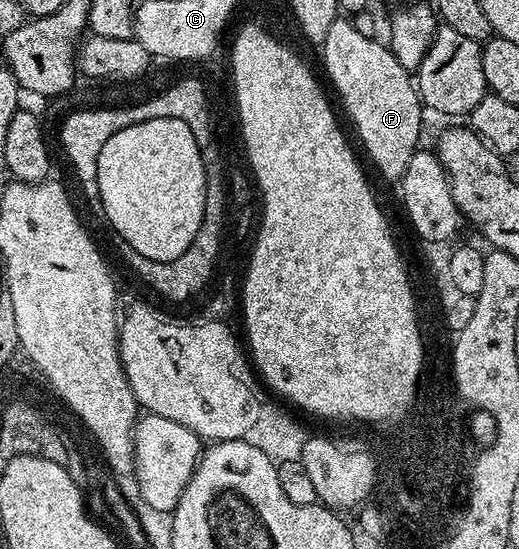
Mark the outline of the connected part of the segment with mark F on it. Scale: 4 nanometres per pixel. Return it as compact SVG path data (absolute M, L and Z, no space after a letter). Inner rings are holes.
M345 16L337 17L335 24L331 24L327 40L323 43L323 50L325 50L325 70L329 73L329 78L333 81L333 86L337 89L350 120L353 121L353 126L357 129L370 160L377 165L377 170L383 177L401 179L403 172L407 172L411 156L419 148L420 142L417 141L421 138L421 114L423 115L423 103L421 97L417 95L410 71L405 70L384 41L381 43L377 38L361 35L353 21Z

